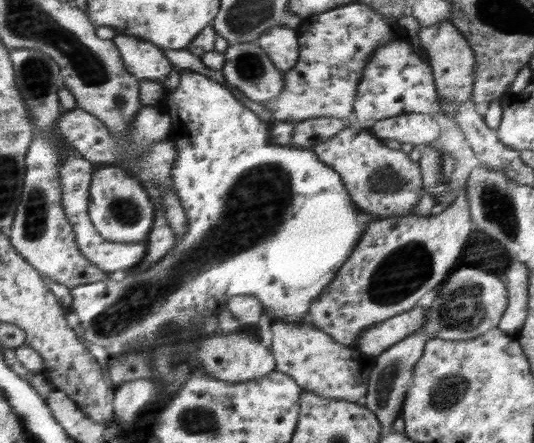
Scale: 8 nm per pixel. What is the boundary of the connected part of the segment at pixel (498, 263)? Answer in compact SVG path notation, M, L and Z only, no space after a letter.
M476 229L472 234L472 242L468 242L468 250L464 250L464 262L481 270L493 272L498 278L504 275L512 263L505 246L498 240Z

